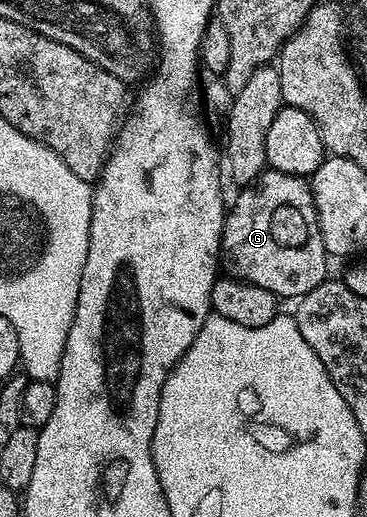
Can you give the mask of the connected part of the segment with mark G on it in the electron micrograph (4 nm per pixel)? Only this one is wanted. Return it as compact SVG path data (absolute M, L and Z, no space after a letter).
M274 168L260 174L260 180L239 190L236 202L231 202L224 215L224 234L220 240L222 265L237 281L249 281L258 287L266 287L277 298L305 297L314 287L321 285L329 276L330 255L324 246L318 223L318 211L308 177L295 177L279 173Z

